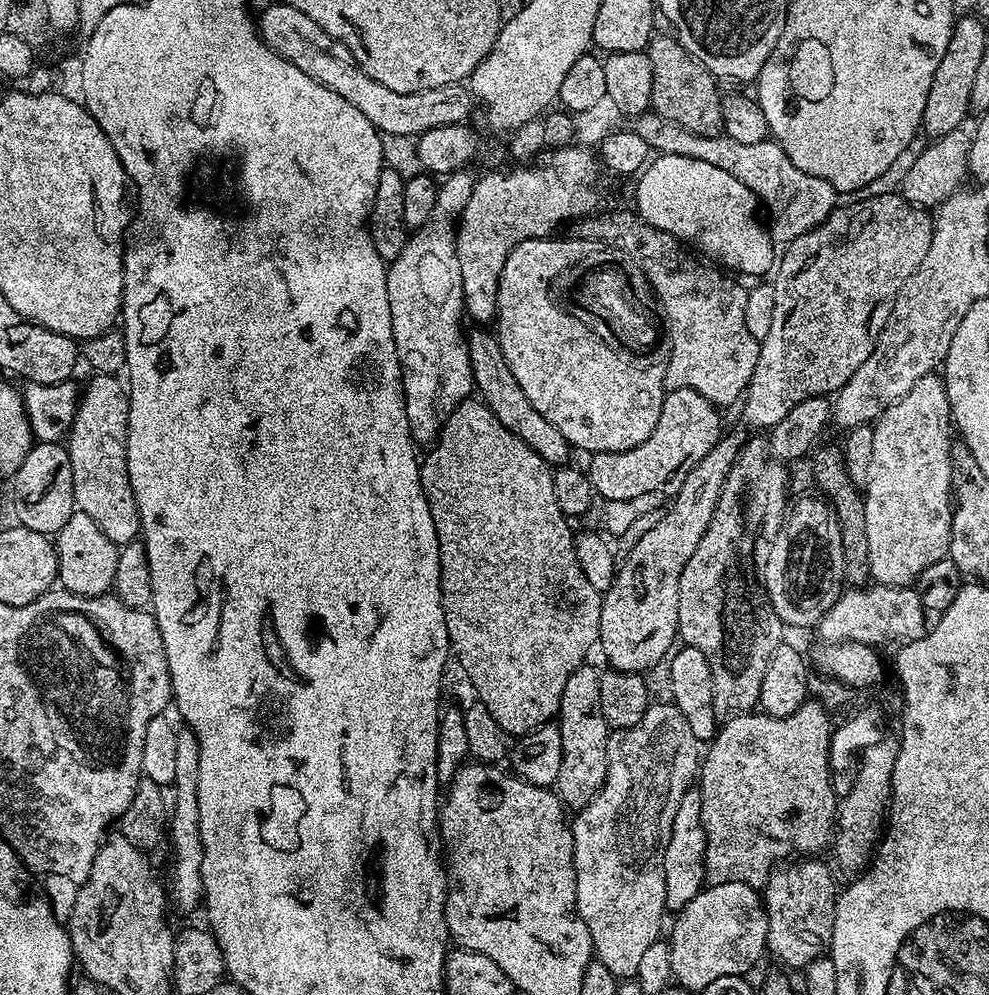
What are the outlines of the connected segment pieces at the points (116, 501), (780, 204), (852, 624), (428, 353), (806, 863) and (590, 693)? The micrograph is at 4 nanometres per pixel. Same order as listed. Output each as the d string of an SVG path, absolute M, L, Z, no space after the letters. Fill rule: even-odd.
M96 374L91 378L93 380L82 388L82 395L76 405L76 417L66 437L70 470L74 478L74 502L79 511L94 518L98 530L102 530L110 542L123 546L133 543L141 535L138 506L128 477L128 394L119 375Z
M655 110L643 112L641 116L631 117L630 131L638 134L646 142L653 153L666 155L686 155L701 159L712 166L734 175L747 189L766 204L770 216L768 229L773 243L787 244L796 237L816 228L838 206L836 188L830 186L825 179L814 178L799 170L780 144L773 140L760 143L742 143L738 139L723 134L719 136L703 136L686 130L686 126L678 126L678 122L670 122L670 118L660 116Z
M869 583L867 587L852 586L841 592L839 598L830 606L830 610L820 620L819 639L826 644L896 644L903 646L911 640L922 638L930 627L926 609L917 589L912 586Z
M451 173L445 179L448 181L437 187L430 218L407 237L404 249L387 265L392 337L404 378L406 418L412 439L420 446L431 445L449 414L474 392L466 332L460 329L460 315L463 317L466 309L456 253L460 215L477 182L470 173Z
M800 858L777 867L762 889L768 915L767 955L785 964L780 965L785 969L797 970L825 955L832 942L837 895L838 888L832 885L832 876L820 858Z
M585 662L566 678L566 690L562 690L562 702L558 713L558 727L562 734L562 770L554 791L561 804L568 810L584 808L595 798L606 778L606 742L610 731L606 718L602 718L602 702L598 698L600 672Z

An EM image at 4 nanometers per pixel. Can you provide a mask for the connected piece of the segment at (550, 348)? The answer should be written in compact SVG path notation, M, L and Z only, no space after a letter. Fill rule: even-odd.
M553 238L549 243L538 239L515 244L508 252L504 272L500 276L494 317L496 341L502 346L502 354L506 354L510 374L518 378L518 386L522 386L526 398L530 398L530 406L534 406L546 422L558 426L573 449L581 448L585 454L621 452L646 442L654 426L658 426L658 414L662 414L666 395L663 367L640 367L621 353L610 350L602 338L564 311L555 299L536 300L540 276L536 276L536 268L532 268L532 264L520 264L520 260L576 260L576 244L571 244L568 238Z

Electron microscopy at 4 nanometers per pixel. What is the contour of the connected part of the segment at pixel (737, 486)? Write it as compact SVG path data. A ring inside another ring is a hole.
M749 439L740 450L740 457L734 462L724 483L714 518L698 542L698 550L686 562L678 586L679 639L689 648L702 650L706 662L710 662L710 674L714 686L714 706L717 717L743 716L753 711L760 703L762 677L766 675L766 665L770 654L785 639L785 625L781 624L778 614L774 614L768 593L758 579L758 564L752 561L756 552L756 536L771 538L778 534L784 521L786 505L789 503L788 480L790 474L773 464L772 453L768 451L763 439Z

